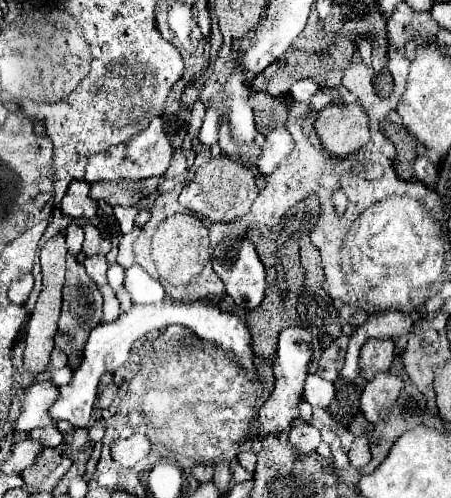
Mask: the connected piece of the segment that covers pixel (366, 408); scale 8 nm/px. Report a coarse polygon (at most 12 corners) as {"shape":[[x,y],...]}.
{"shape":[[375,375],[361,393],[369,423],[387,417],[403,389],[403,379]]}

